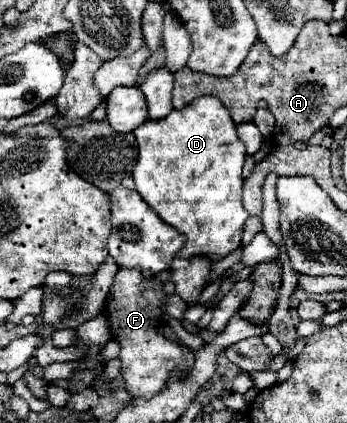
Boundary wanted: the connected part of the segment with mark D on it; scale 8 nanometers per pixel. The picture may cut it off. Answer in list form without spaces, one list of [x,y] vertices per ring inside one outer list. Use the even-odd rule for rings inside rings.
[[[200,97],[200,99],[194,99],[190,105],[186,105],[184,109],[174,109],[170,115],[166,115],[164,119],[158,119],[158,121],[146,121],[142,123],[142,127],[136,129],[136,141],[138,141],[138,149],[140,149],[140,155],[138,155],[138,163],[132,171],[134,175],[134,181],[136,181],[136,191],[142,195],[142,199],[160,215],[160,219],[172,227],[176,227],[178,233],[186,235],[190,239],[190,243],[186,243],[180,251],[178,251],[178,257],[190,257],[190,255],[210,255],[210,259],[214,261],[220,261],[224,259],[230,251],[238,249],[240,247],[240,235],[242,235],[242,227],[244,227],[244,221],[248,219],[246,215],[246,209],[242,207],[242,185],[244,185],[244,179],[242,179],[242,167],[244,167],[244,161],[246,161],[246,149],[242,147],[242,143],[238,141],[236,137],[236,125],[234,121],[230,119],[230,113],[226,111],[226,107],[216,99],[216,97]]]

